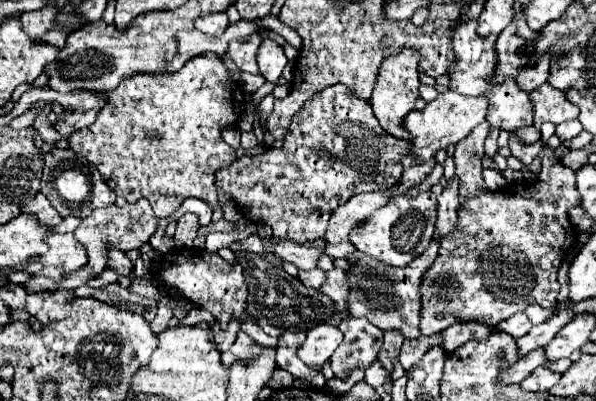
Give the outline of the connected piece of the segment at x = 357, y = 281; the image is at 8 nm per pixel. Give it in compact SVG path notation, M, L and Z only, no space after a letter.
M431 244L427 248L427 252L423 252L423 256L417 256L405 268L381 264L379 260L371 258L363 252L353 252L351 256L347 256L347 260L353 266L351 270L347 270L347 276L351 280L351 292L347 298L347 312L353 318L365 316L371 324L381 328L383 332L397 330L405 338L417 338L419 336L419 318L421 318L419 286L421 286L423 274L427 272L431 262L435 260L437 248L439 248L439 244Z

